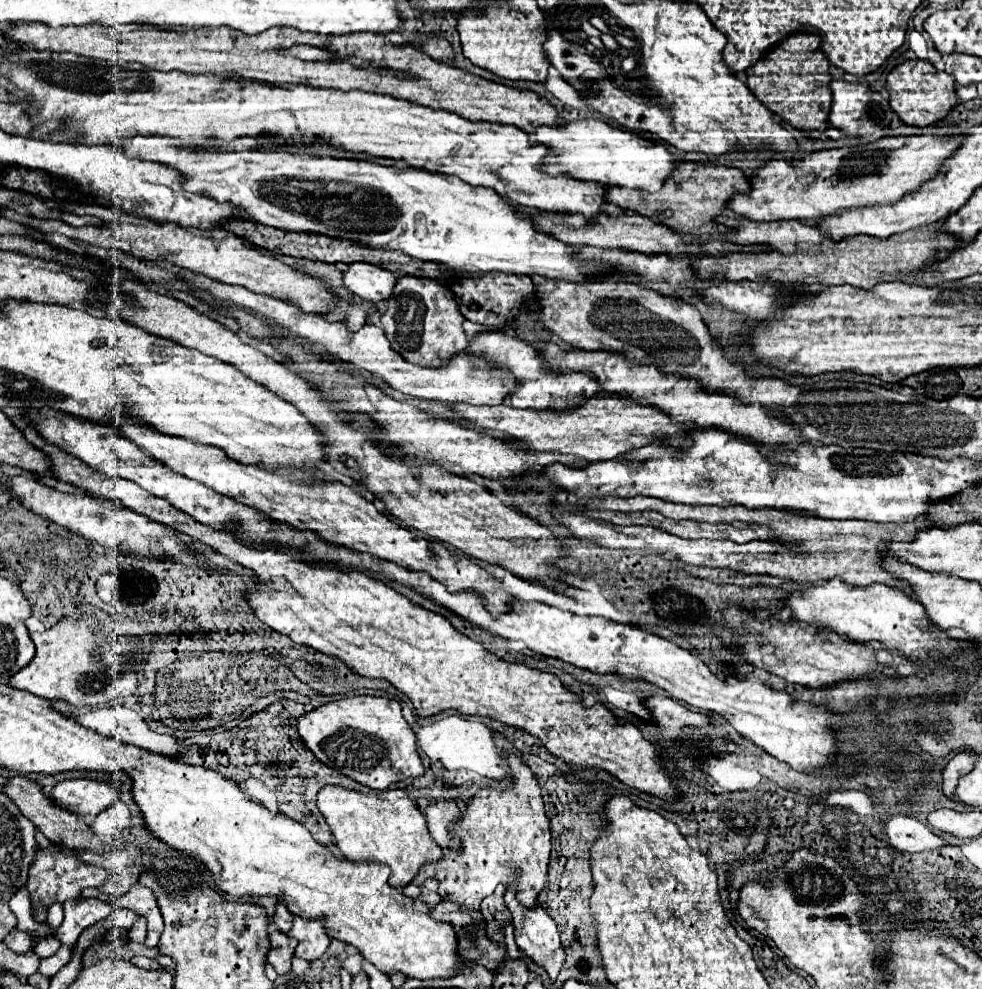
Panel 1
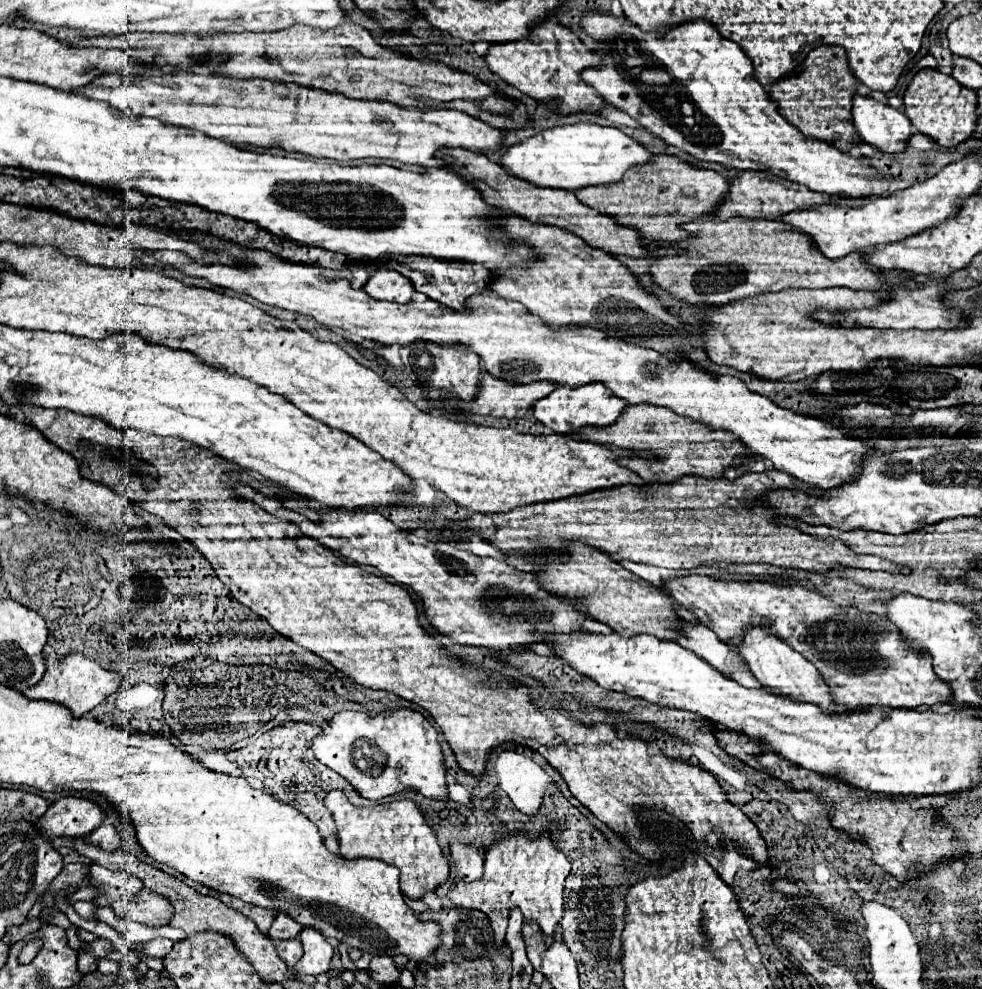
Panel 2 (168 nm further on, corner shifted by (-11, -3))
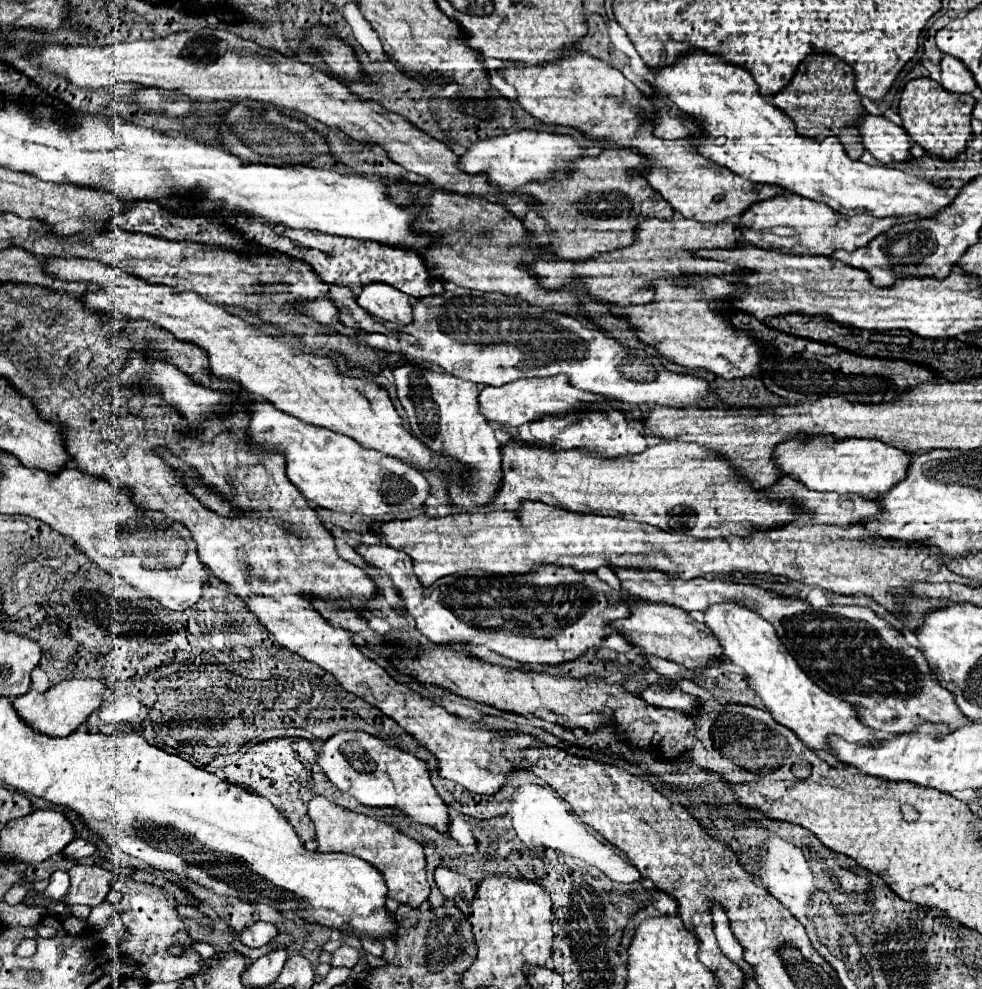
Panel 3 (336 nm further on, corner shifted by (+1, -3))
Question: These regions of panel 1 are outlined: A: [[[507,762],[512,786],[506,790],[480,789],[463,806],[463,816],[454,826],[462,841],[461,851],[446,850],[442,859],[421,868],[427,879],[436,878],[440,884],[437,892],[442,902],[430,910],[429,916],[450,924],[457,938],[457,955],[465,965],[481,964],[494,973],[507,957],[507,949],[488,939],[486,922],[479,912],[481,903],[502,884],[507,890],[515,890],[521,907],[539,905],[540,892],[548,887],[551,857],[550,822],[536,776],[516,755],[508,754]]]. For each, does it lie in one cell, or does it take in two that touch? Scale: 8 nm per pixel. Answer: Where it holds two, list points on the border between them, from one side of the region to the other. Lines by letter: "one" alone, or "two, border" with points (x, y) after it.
A: two, border (442, 901), (455, 901), (478, 911)

